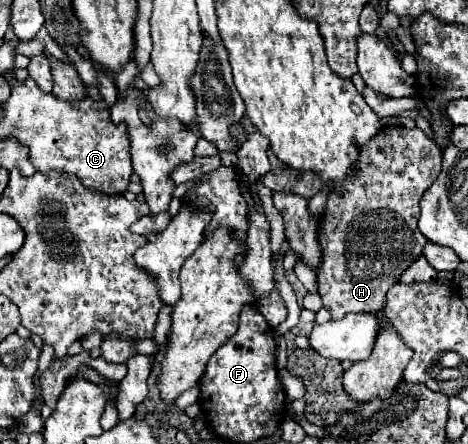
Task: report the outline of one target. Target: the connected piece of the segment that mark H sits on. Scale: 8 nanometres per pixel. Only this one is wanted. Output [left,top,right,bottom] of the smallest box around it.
[318,127,442,319]

